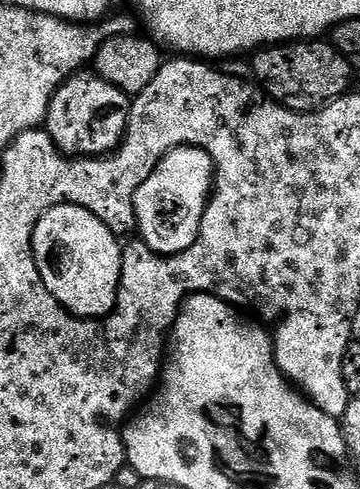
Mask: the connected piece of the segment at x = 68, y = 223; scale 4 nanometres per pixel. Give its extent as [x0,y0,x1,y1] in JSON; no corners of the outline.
[34,207,126,321]

